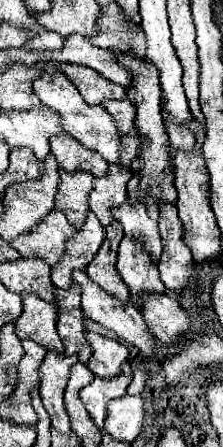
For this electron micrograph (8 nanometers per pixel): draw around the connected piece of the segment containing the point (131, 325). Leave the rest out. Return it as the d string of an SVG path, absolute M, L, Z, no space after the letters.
M76 269L72 279L82 287L82 311L86 317L90 317L92 321L96 321L96 323L100 323L112 331L116 331L122 339L126 339L128 345L134 345L140 351L140 355L144 355L144 357L156 355L156 341L148 333L148 327L142 319L142 313L130 301L126 301L126 303L114 301L114 297L110 297L110 293L106 293L102 287L94 285L94 281L90 281L86 271L82 271L82 269Z

